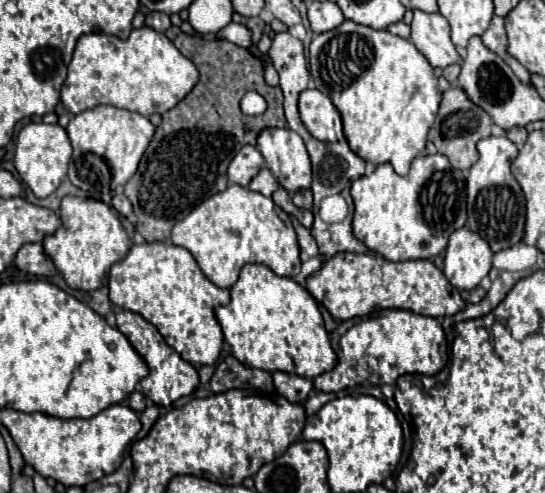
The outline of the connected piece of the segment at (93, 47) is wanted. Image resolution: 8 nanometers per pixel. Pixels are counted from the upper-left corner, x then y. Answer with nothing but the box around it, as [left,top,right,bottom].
[61,27,199,117]

